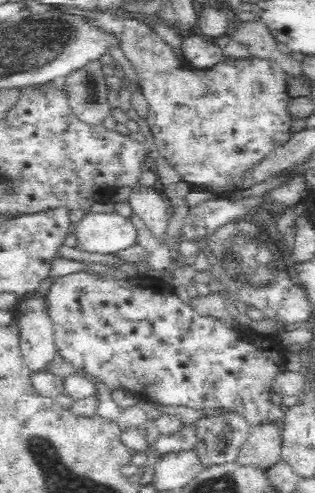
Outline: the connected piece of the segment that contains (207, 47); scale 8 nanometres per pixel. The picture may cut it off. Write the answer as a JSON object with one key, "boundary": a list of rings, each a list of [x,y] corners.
{"boundary":[[[201,33],[197,35],[181,37],[183,59],[189,63],[189,67],[195,70],[211,70],[215,65],[224,60],[223,50],[213,44],[212,39],[204,37]]]}

